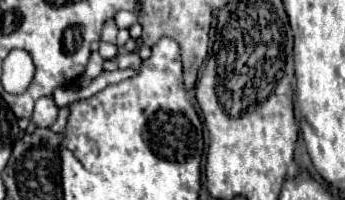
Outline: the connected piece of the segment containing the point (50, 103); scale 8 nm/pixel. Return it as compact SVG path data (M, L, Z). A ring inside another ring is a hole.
M42 97L36 101L34 113L32 113L32 123L36 127L50 127L56 121L58 115L58 105L50 97Z

